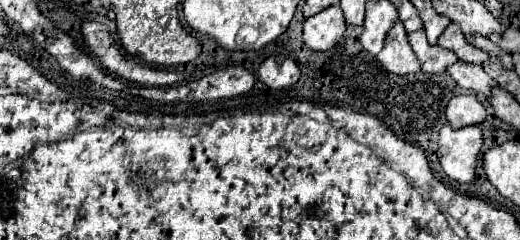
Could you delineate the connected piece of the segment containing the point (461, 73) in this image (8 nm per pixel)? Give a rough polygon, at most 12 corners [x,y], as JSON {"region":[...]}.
{"region":[[478,64],[448,66],[450,78],[472,92],[490,96],[498,84]]}

